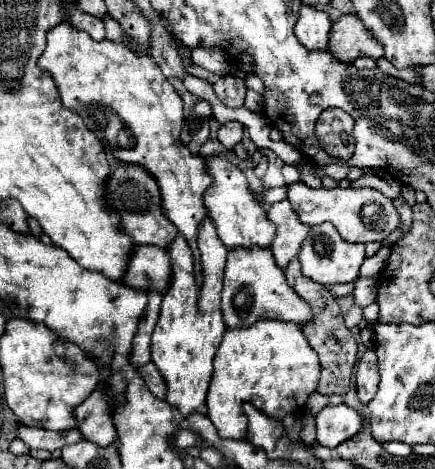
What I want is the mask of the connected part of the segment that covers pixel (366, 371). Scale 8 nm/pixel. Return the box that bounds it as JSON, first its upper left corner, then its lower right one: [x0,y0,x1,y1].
[356,348,378,404]

